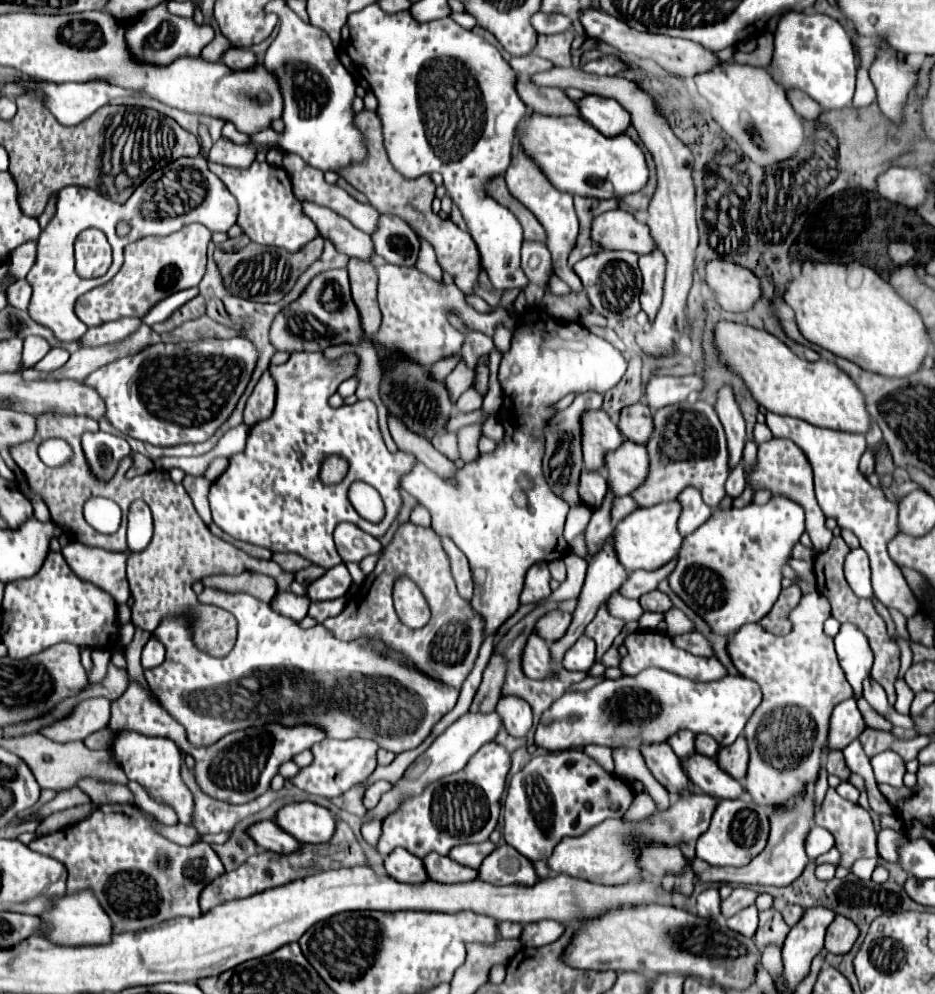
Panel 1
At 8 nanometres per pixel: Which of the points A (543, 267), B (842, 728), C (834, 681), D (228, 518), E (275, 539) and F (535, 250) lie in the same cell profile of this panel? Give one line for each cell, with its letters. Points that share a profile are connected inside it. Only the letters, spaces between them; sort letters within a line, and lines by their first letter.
A F
B
C
D E

